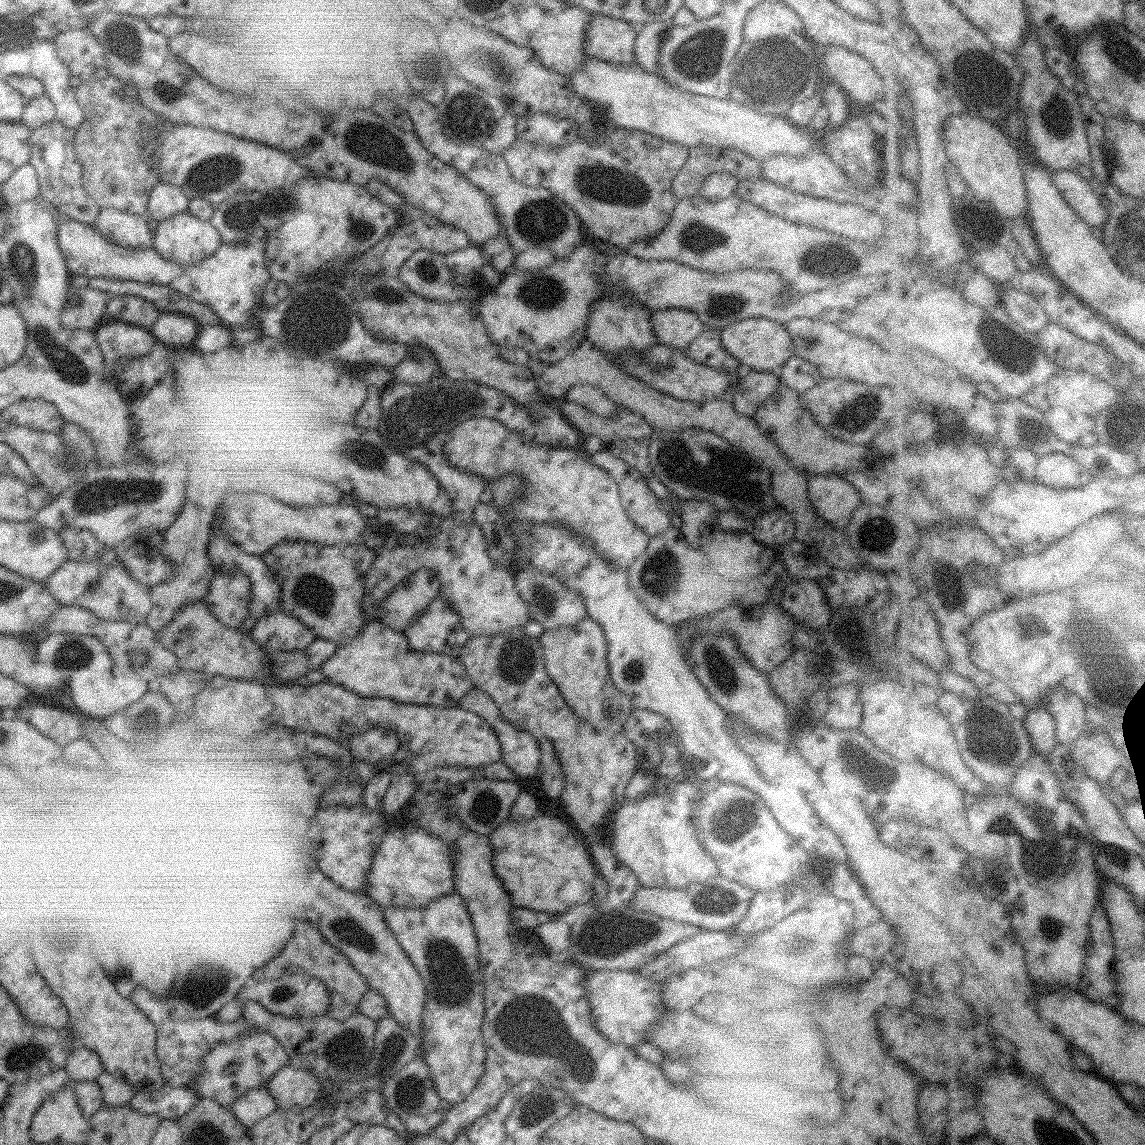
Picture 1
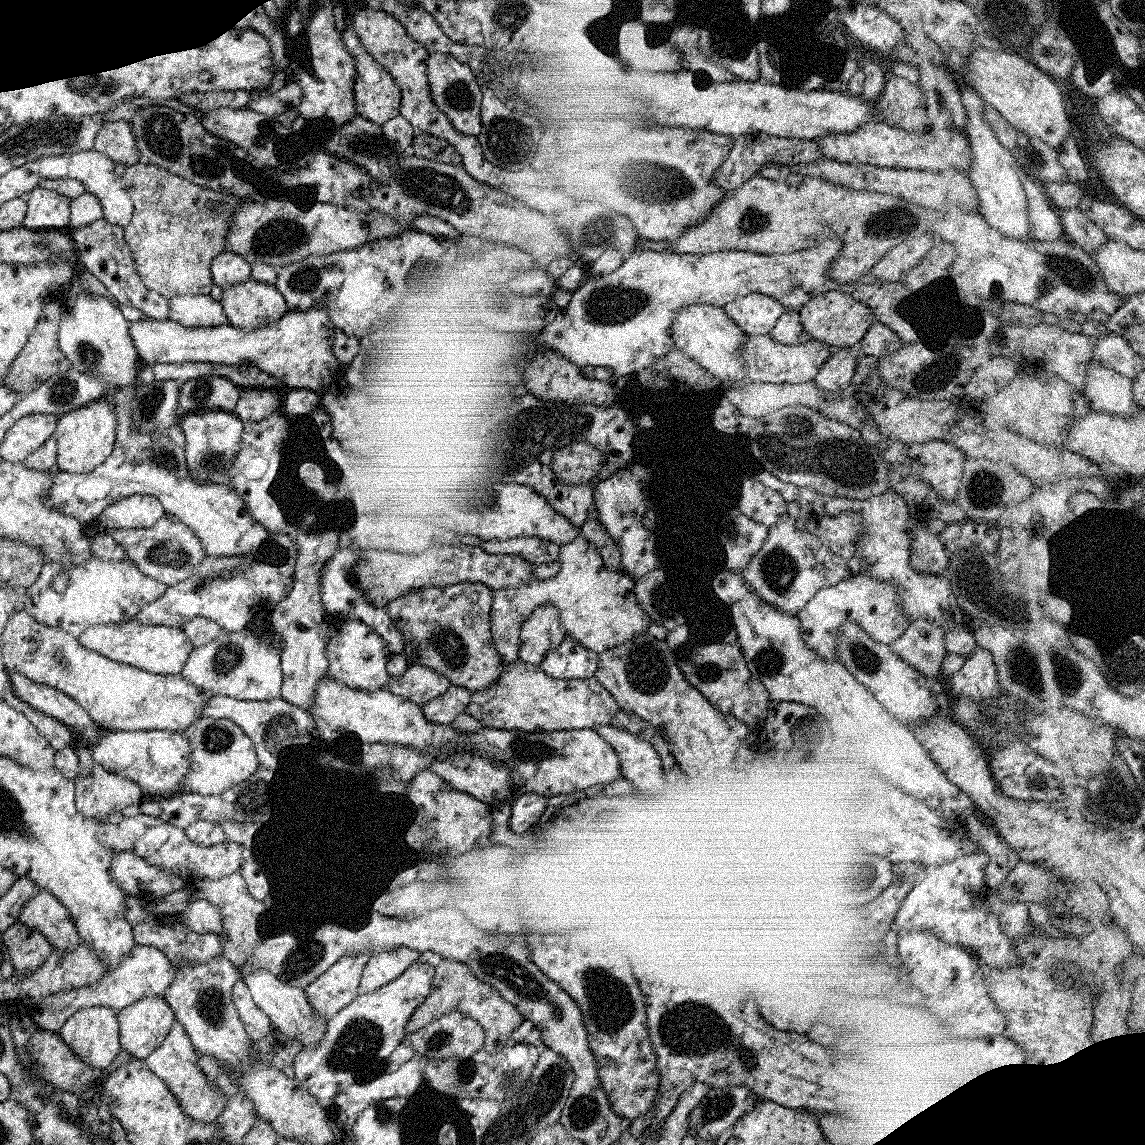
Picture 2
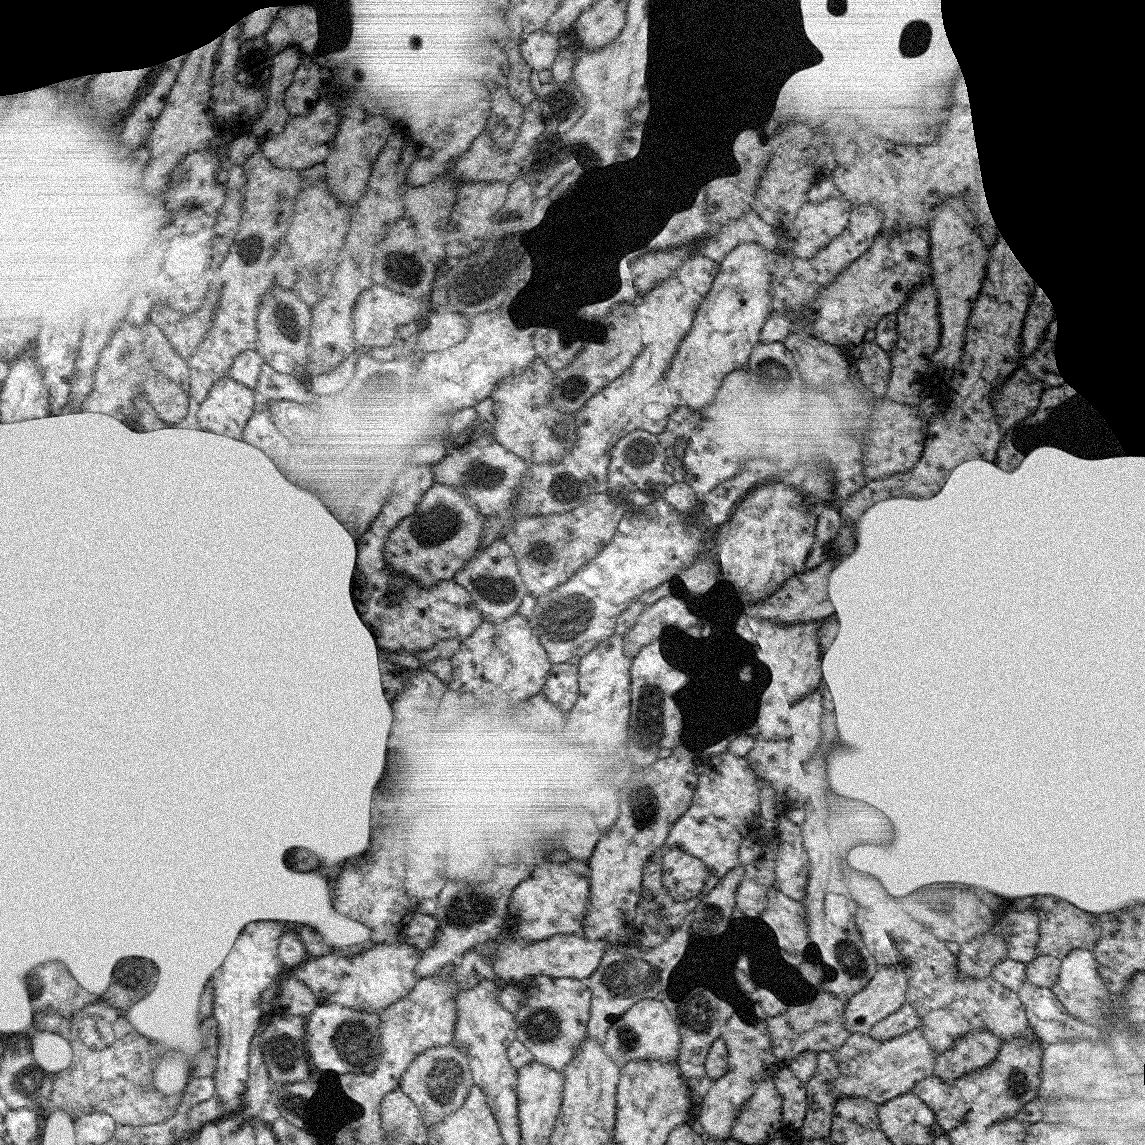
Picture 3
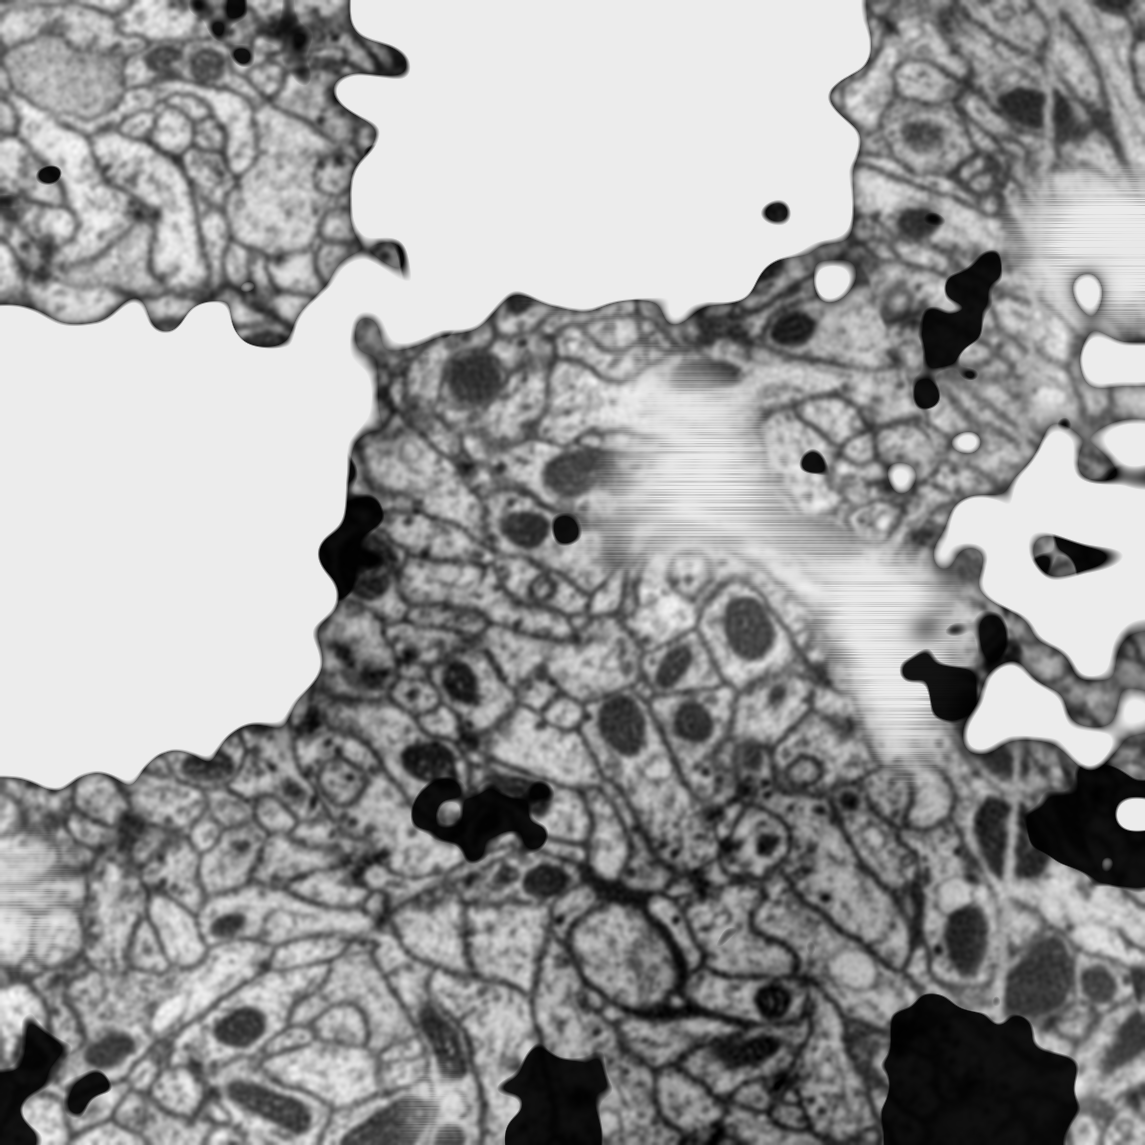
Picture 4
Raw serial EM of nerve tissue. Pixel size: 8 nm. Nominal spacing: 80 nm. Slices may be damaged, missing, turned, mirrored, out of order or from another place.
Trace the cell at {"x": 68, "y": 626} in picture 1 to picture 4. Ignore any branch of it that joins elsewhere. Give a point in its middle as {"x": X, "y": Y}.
{"x": 268, "y": 770}

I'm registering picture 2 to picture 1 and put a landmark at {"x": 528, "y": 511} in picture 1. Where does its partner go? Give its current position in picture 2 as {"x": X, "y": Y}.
{"x": 635, "y": 522}

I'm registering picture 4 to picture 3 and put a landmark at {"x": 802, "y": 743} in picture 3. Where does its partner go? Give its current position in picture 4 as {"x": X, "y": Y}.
{"x": 410, "y": 935}

